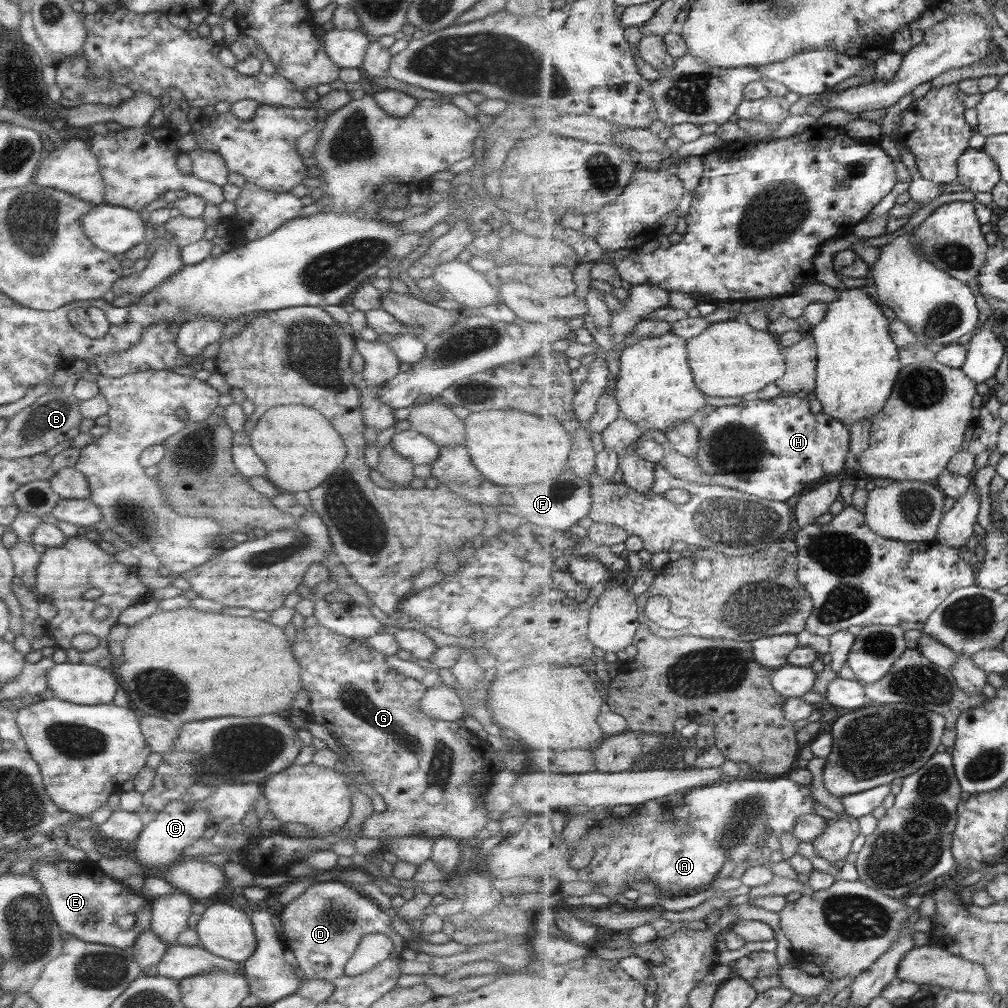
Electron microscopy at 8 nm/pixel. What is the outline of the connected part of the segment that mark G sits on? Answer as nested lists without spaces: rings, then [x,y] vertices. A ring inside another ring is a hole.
[[[317,623],[309,627],[299,624],[290,647],[301,666],[301,688],[309,693],[307,722],[325,727],[333,738],[337,738],[341,749],[351,756],[353,769],[363,776],[361,781],[385,802],[385,811],[373,812],[362,825],[362,837],[383,842],[405,836],[459,840],[483,835],[483,826],[490,820],[483,797],[491,784],[485,782],[491,782],[491,776],[482,776],[481,773],[488,768],[489,761],[497,765],[495,772],[506,769],[517,775],[525,773],[527,758],[521,747],[515,751],[489,754],[485,742],[466,730],[460,719],[435,723],[423,715],[419,711],[419,700],[426,688],[418,680],[391,668],[386,663],[386,656],[368,647],[365,640],[335,634]],[[473,786],[479,787],[481,793],[476,799],[469,795]]]

